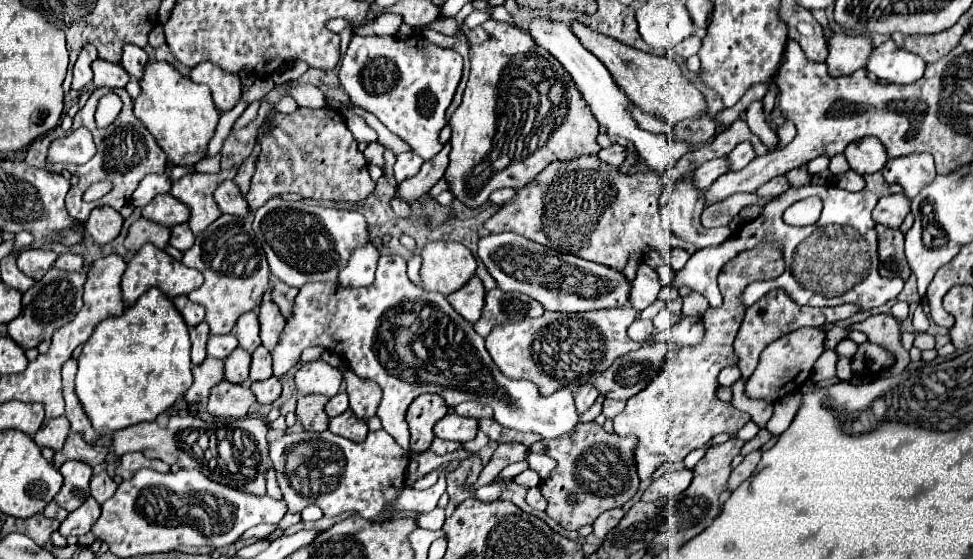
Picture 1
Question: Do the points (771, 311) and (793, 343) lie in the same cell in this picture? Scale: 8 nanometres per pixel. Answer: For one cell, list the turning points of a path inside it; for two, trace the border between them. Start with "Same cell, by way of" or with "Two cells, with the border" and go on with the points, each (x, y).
Two cells, with the border (746, 382), (750, 380), (751, 375), (755, 372), (765, 347), (797, 329), (802, 329), (803, 327), (820, 328)

